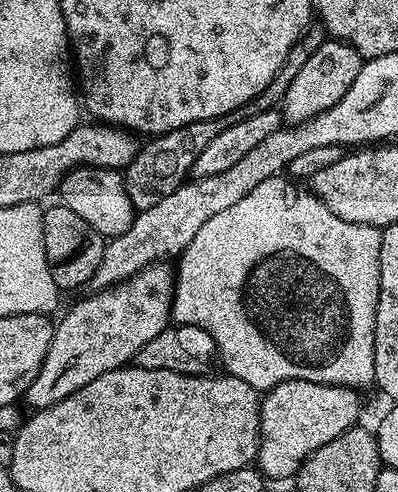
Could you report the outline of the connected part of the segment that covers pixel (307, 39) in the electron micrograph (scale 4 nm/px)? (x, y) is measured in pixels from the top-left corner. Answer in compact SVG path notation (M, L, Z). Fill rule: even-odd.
M311 24L301 33L299 40L291 44L291 52L287 52L287 60L283 60L283 68L275 72L275 80L271 80L271 84L267 84L267 88L263 88L259 96L247 100L239 108L218 118L199 120L195 124L187 124L183 128L175 128L166 134L150 137L146 141L149 143L146 146L144 143L138 149L135 160L131 160L129 167L123 171L127 196L131 196L134 211L140 212L152 208L154 204L159 204L159 200L163 200L163 196L171 196L175 188L183 185L190 177L199 152L203 152L203 148L207 148L207 144L211 144L211 140L215 140L215 136L219 136L223 128L231 128L231 124L239 124L239 120L248 120L250 116L267 112L280 104L287 88L291 88L291 80L295 80L296 74L303 69L303 64L307 64L307 60L311 60L311 56L319 52L319 48L326 40L325 27L320 24Z

